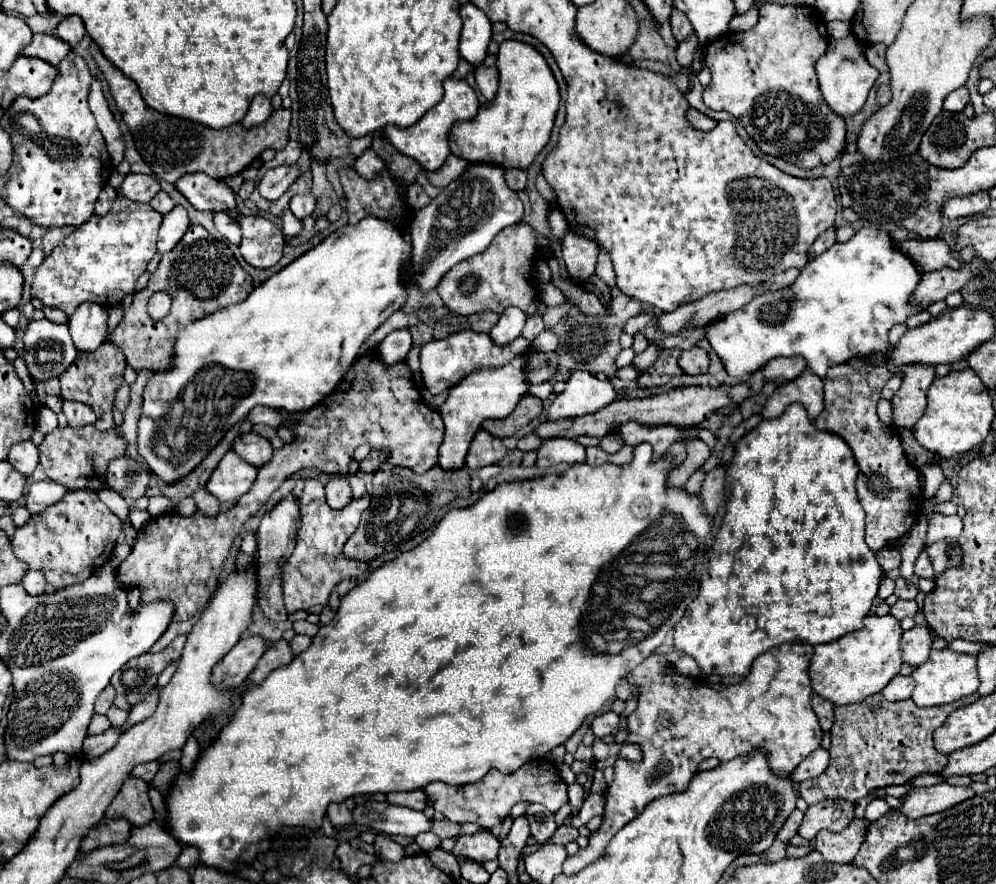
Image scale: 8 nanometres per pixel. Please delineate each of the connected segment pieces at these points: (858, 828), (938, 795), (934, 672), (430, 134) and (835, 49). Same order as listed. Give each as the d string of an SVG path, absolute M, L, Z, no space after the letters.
M855 819L847 829L843 829L841 833L829 833L829 831L821 831L813 845L819 853L823 853L823 857L827 861L835 861L835 863L849 863L853 861L853 857L859 851L859 845L865 839L869 821L867 819Z
M937 783L931 787L911 789L907 797L903 797L901 807L891 809L891 811L897 811L905 815L907 819L919 819L923 815L945 811L973 795L975 791L971 787L951 787L947 783Z
M949 647L941 649L941 651L933 649L929 661L919 665L911 675L917 683L911 699L919 707L933 707L933 705L947 705L947 703L953 703L953 701L957 701L965 695L975 693L977 687L979 687L979 677L977 677L977 665L975 663L977 663L975 655L955 653Z
M449 77L445 81L445 95L443 99L429 109L429 113L425 113L425 117L421 117L421 121L417 121L417 125L411 125L409 129L397 129L395 125L387 125L385 127L385 137L387 141L403 155L413 157L415 161L419 161L423 165L423 169L427 171L435 171L445 163L445 157L451 153L449 149L449 131L457 121L469 121L477 115L479 109L479 101L475 91L467 85L467 81L463 79L453 79Z
M853 35L847 39L831 41L827 53L817 61L817 77L819 77L819 89L831 111L843 119L853 117L855 113L861 111L861 107L867 101L867 95L871 87L875 85L879 71L871 67L865 59L865 45L857 41Z

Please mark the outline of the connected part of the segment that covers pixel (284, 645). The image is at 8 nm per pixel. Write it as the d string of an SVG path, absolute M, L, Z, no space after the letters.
M281 639L281 641L277 641L275 645L271 645L267 649L267 653L265 653L265 657L261 657L257 669L249 675L249 681L253 685L261 685L271 671L275 671L275 669L279 669L283 665L289 665L291 661L293 661L293 653L289 649L289 643Z

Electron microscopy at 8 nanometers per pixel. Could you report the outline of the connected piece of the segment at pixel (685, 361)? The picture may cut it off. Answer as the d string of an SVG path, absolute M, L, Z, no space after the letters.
M693 347L689 351L683 351L679 357L679 367L689 375L701 375L709 369L709 355L705 349Z

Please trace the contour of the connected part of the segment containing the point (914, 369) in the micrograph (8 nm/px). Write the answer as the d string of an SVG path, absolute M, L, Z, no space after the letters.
M911 363L903 367L903 385L893 395L893 423L895 427L909 427L919 421L927 405L927 389L935 379L933 365Z

